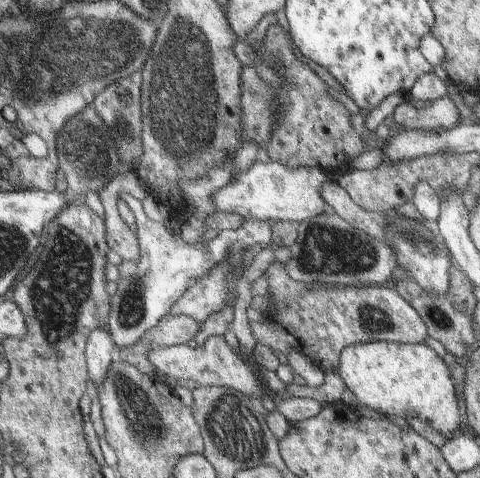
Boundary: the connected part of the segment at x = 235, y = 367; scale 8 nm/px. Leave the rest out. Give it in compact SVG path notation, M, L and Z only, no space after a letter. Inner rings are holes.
M212 335L205 340L203 347L190 347L188 344L170 347L153 347L146 354L160 377L171 376L175 380L194 380L199 387L223 387L233 389L245 396L255 395L260 400L260 392L265 387L253 374L253 366L239 354L232 354L223 340L223 336Z

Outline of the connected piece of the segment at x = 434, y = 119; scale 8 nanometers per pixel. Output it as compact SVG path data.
M447 95L420 110L415 110L408 100L402 101L395 106L391 116L395 124L405 129L434 129L436 126L452 129L461 124L457 108Z

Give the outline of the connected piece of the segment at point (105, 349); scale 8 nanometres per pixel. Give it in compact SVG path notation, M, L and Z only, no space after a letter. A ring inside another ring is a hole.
M107 326L97 327L89 333L88 344L85 349L88 362L89 378L98 391L100 382L105 377L107 367L110 365L111 350L115 350L116 344L112 341Z

